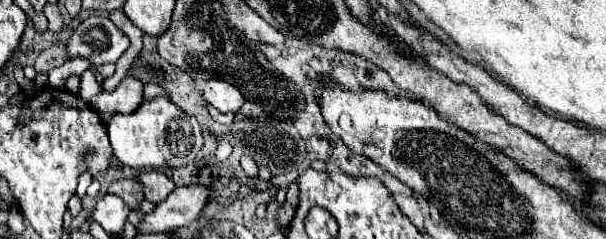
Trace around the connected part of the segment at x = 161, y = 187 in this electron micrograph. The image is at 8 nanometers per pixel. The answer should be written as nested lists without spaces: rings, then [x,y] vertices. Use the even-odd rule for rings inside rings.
[[[156,170],[142,172],[138,178],[140,178],[142,186],[144,186],[146,200],[150,200],[150,202],[162,202],[164,198],[168,198],[172,188],[176,188],[174,182],[166,174],[156,172]]]

